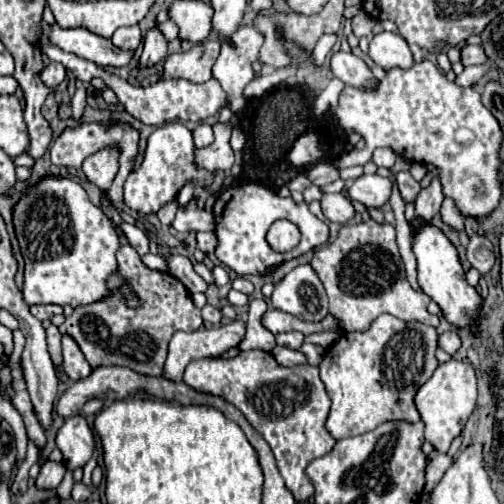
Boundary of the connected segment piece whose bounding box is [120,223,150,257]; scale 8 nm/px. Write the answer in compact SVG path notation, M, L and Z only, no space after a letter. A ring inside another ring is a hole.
M122 223L120 231L128 239L128 243L138 251L140 257L144 257L146 253L150 253L150 243L148 243L148 237L144 235L144 231L140 231L138 227L128 225L128 223Z

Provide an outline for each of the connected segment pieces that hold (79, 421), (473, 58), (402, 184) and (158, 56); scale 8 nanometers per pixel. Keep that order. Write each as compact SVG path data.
M74 415L64 421L56 433L56 445L64 455L68 469L86 465L94 451L94 435L82 415Z
M466 45L460 49L460 55L462 55L462 65L466 65L466 67L468 65L482 65L488 61L480 45Z
M402 171L396 175L396 185L398 185L398 191L406 205L416 201L416 195L420 193L420 185L416 179L412 179L412 175L408 171Z
M154 25L146 31L146 37L144 37L144 43L142 43L142 55L140 55L140 67L148 67L148 65L154 65L158 61L162 61L168 53L166 53L166 37L162 35L162 31Z

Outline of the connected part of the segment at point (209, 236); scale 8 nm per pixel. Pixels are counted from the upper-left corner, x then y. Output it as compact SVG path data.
M196 233L198 249L204 253L212 253L216 247L216 235L214 233Z

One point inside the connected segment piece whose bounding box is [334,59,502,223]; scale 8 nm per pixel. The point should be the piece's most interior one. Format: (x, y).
(419, 114)

